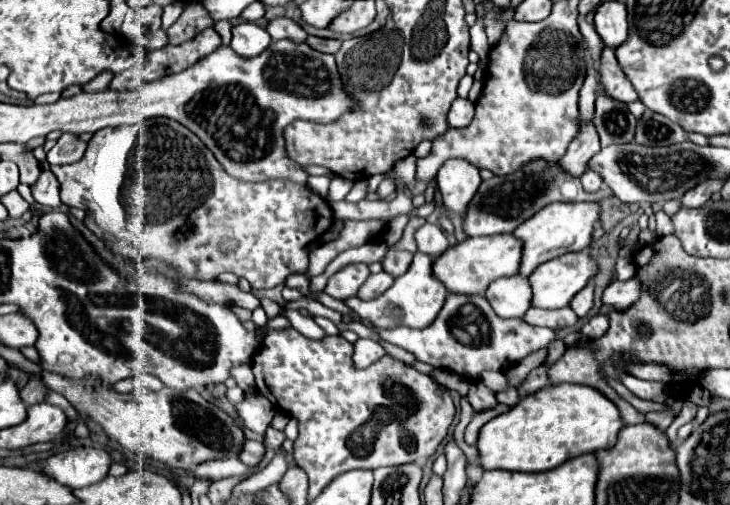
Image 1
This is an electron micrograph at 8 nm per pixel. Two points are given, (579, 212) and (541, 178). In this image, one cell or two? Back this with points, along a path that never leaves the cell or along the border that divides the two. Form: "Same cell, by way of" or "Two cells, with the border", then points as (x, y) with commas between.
Two cells, with the border (516, 229), (527, 219), (534, 217), (535, 213), (538, 213), (543, 207), (555, 204), (556, 202), (600, 202)

